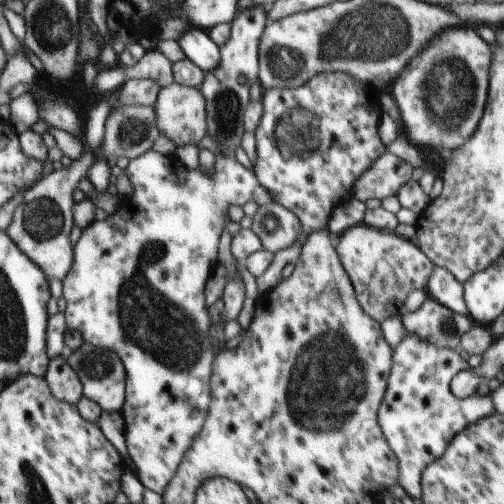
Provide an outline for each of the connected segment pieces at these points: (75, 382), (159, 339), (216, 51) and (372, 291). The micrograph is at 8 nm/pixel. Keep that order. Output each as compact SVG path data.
M55 356L48 362L44 381L61 401L76 405L83 396L80 374L69 364L68 357Z
M153 148L142 153L138 158L131 159L124 171L133 186L133 194L127 201L122 202L119 210L116 210L106 219L95 220L90 226L81 230L81 236L74 247L74 263L68 275L63 281L63 296L66 301L65 321L67 330L78 330L82 333L84 342L96 345L97 347L113 349L124 361L125 371L128 373L128 382L125 384L125 404L121 408L122 418L125 424L125 439L128 452L136 464L138 470L135 472L144 487L163 494L172 482L173 476L180 470L184 456L188 454L193 446L194 439L201 434L202 427L211 405L211 374L216 352L213 348L210 332L210 316L206 310L206 300L204 300L204 286L206 280L212 272L212 266L216 264L218 256L218 243L220 234L224 230L228 207L232 204L243 206L250 200L256 200L260 205L268 204L273 200L271 194L258 182L254 172L245 168L235 157L217 156L214 174L204 175L200 168L196 170L188 169L180 163L177 156L170 156L156 152Z
M191 26L177 41L187 58L199 66L204 73L213 71L219 65L221 59L219 46L204 29Z
M364 222L350 227L339 235L340 242L335 247L341 260L344 270L350 277L355 288L355 293L362 308L374 320L381 323L386 318L394 315L402 315L404 312L405 300L411 292L416 289L425 289L434 267L436 266L422 249L412 243L410 239L400 236L398 233L389 233L385 230L375 229Z

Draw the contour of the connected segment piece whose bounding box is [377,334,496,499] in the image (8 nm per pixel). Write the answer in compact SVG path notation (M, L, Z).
M406 334L404 340L393 348L393 365L379 411L378 422L386 437L387 443L396 455L399 473L398 484L407 492L408 496L421 498L421 478L425 468L444 454L448 443L466 427L481 418L493 415L496 410L492 404L491 395L485 398L474 394L466 399L459 399L451 391L451 380L463 370L474 370L468 361L460 357L459 351L438 348L416 335Z

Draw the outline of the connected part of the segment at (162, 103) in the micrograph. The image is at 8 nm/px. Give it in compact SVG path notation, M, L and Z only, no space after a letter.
M176 82L163 86L157 94L154 108L160 116L161 134L166 135L177 147L198 145L208 131L206 100L202 89L187 87Z

